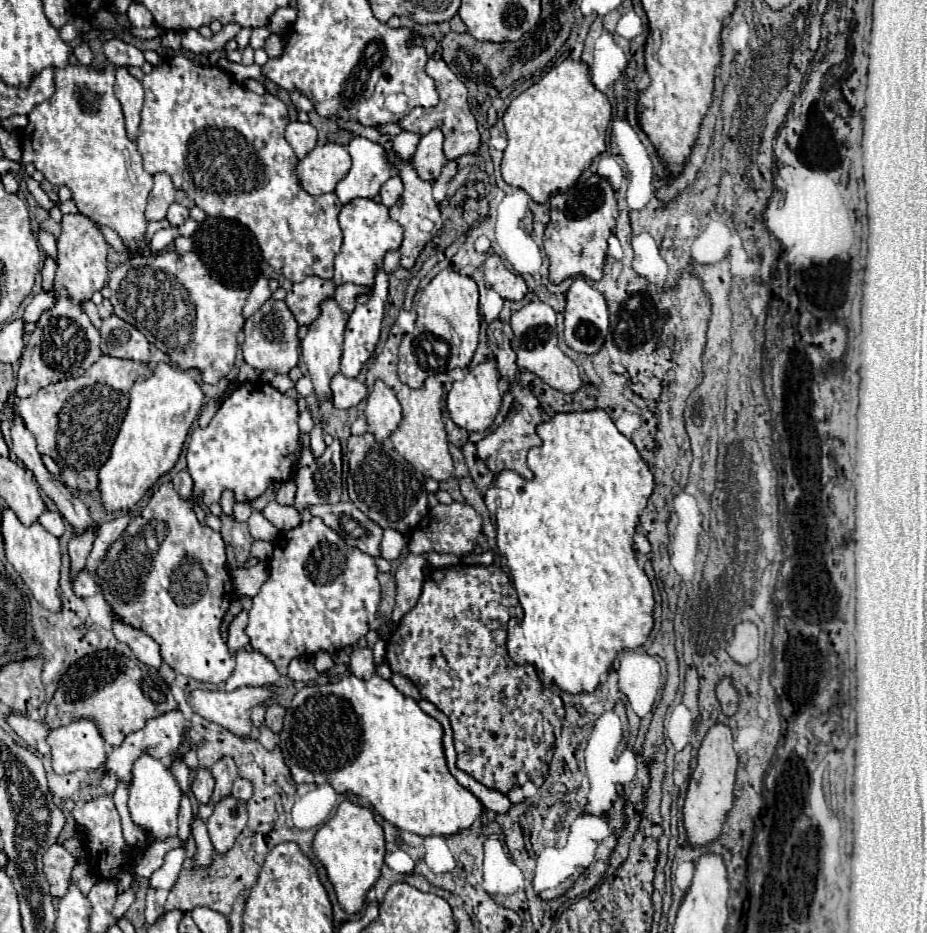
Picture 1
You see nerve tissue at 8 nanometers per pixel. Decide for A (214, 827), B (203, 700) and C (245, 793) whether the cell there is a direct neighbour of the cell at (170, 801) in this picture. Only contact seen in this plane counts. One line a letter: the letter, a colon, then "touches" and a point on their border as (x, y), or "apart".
A: apart
B: apart
C: apart

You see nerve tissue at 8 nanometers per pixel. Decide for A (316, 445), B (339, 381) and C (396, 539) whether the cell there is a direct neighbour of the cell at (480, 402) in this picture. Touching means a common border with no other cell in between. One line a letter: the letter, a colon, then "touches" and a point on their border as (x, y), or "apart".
A: apart
B: apart
C: apart

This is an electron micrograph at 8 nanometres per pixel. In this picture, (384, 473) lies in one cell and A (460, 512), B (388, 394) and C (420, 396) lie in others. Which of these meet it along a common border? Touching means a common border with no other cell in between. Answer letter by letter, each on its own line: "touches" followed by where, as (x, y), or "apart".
A: touches (419, 521)
B: touches (375, 437)
C: touches (406, 460)

